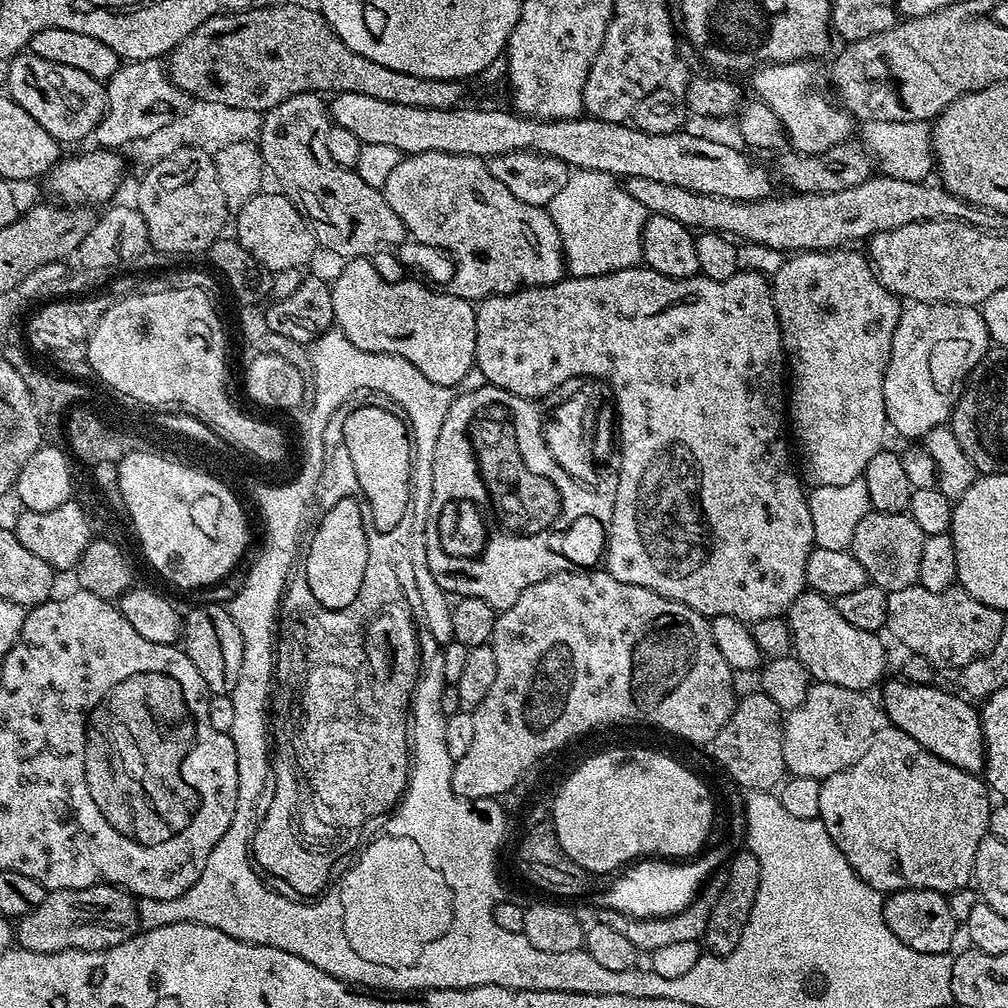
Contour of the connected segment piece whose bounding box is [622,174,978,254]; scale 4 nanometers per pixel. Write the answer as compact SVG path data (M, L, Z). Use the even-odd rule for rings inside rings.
M874 174L862 186L854 186L850 190L838 190L830 194L773 194L766 200L731 200L718 198L710 194L698 194L694 190L686 190L682 186L670 186L670 182L658 182L655 178L627 178L623 188L630 198L635 198L649 214L674 218L674 222L682 222L682 226L693 230L719 232L729 238L737 238L754 244L770 247L783 254L795 254L799 251L836 250L848 246L851 240L867 241L886 230L898 230L898 226L910 226L910 222L926 222L927 220L966 220L975 221L977 209L964 200L959 200L936 182L902 182L902 178L890 178L883 174Z

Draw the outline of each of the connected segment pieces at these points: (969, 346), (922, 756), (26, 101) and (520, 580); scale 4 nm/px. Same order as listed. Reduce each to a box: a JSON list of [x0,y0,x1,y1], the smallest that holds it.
[[882,303,990,438],[818,726,993,894],[7,54,108,146],[426,386,612,613]]

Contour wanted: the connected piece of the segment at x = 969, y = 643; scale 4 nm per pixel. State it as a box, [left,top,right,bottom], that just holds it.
[886,582,1006,670]

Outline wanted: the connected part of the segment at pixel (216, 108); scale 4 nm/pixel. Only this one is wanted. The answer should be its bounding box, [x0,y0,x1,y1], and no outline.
[129,100,263,168]

